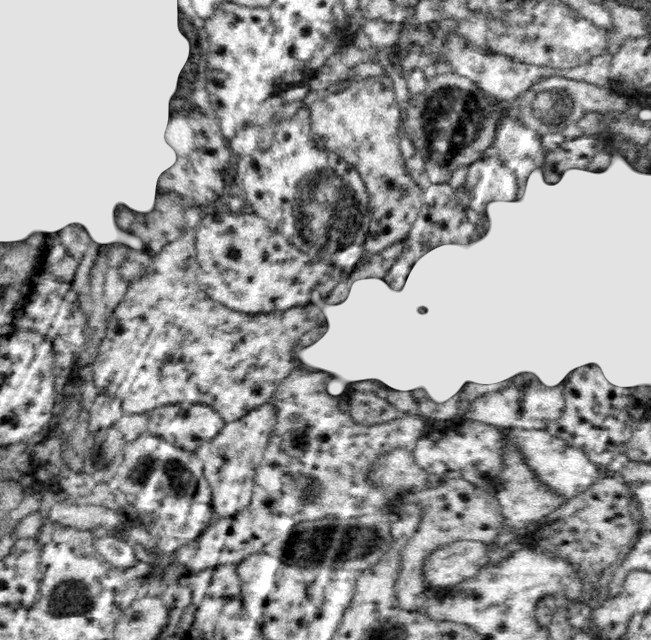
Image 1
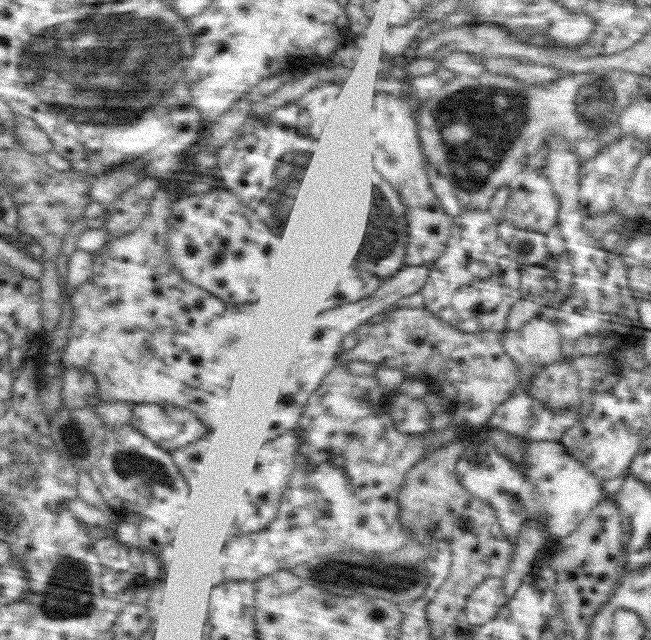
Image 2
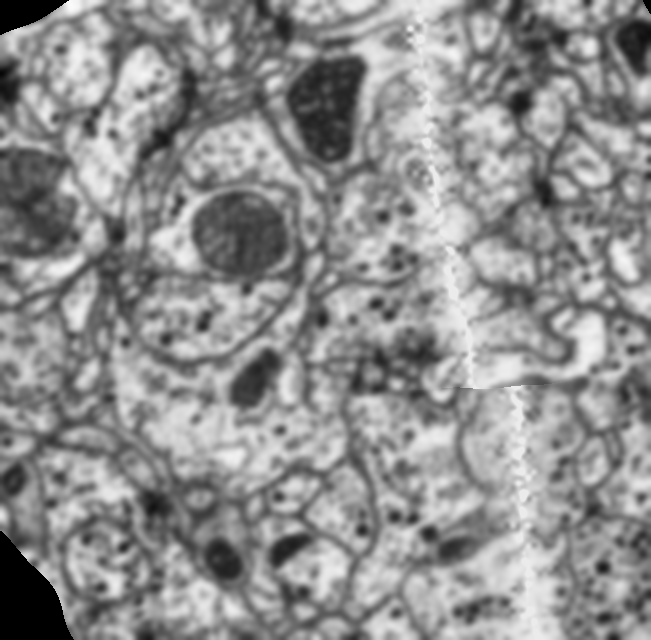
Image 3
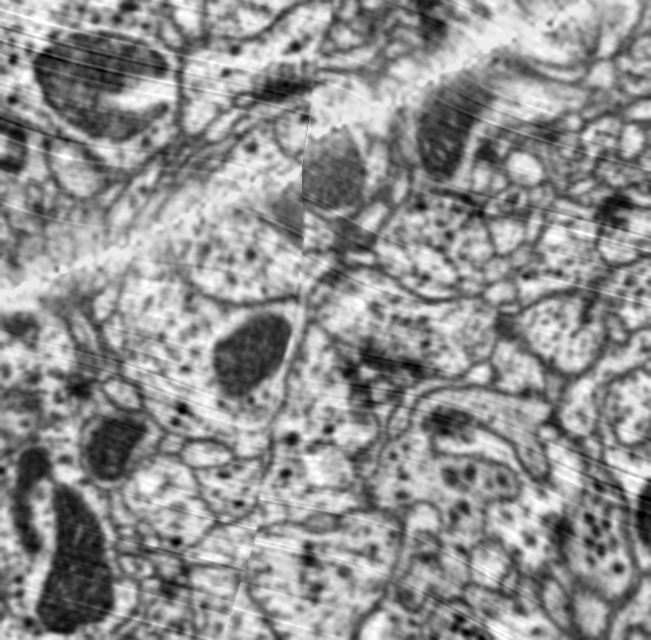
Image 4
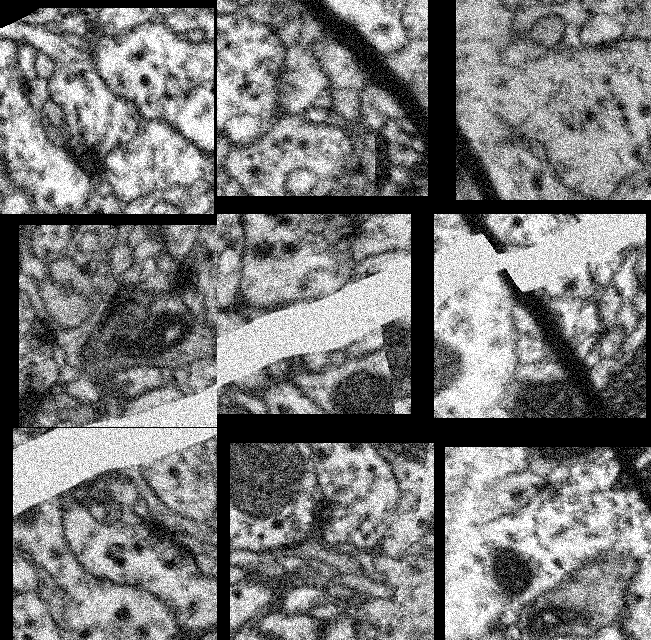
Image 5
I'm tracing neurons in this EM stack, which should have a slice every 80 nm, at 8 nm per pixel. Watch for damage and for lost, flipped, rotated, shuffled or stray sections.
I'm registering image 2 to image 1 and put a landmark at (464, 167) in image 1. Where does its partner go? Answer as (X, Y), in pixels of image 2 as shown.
(497, 182)

